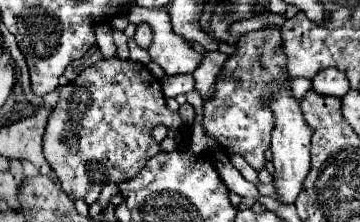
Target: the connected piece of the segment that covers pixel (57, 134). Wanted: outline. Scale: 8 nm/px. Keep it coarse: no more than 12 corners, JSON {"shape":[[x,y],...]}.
{"shape":[[117,56],[59,86],[43,152],[73,200],[135,178],[181,126]]}

